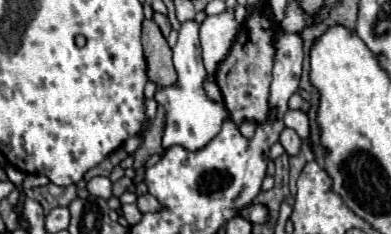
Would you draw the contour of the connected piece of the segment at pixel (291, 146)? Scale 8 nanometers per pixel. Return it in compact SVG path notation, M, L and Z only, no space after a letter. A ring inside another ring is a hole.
M285 127L280 133L279 141L289 156L296 156L299 153L302 141L294 130Z

